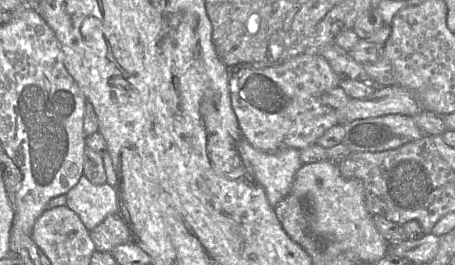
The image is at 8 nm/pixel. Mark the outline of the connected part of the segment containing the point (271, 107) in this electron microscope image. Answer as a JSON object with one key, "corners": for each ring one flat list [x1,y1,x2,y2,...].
{"corners":[[301,54,276,66,233,71,229,77,230,99,243,137,255,149,265,152,282,147,302,149,316,143,327,129,338,124,335,109,325,105,321,96,330,89,340,87,341,80,342,77,320,54]]}

